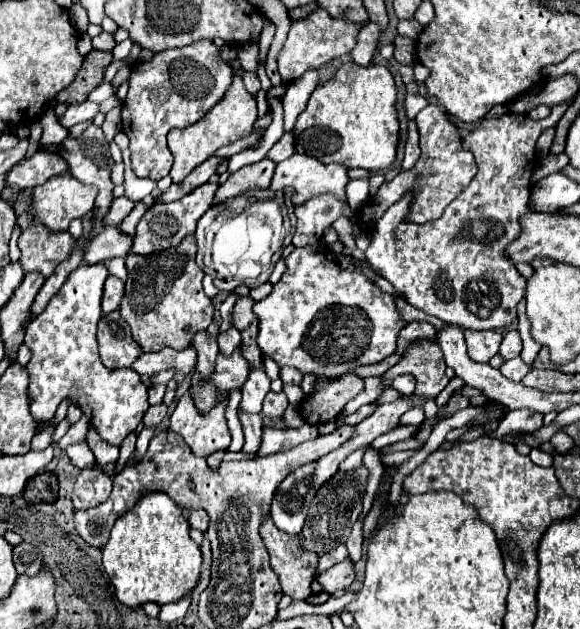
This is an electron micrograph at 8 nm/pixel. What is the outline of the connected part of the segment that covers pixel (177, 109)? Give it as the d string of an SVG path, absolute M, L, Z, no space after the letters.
M212 40L194 42L178 50L158 52L148 62L132 66L130 90L122 104L122 130L130 138L132 170L140 178L160 180L172 168L172 152L166 144L168 130L198 122L218 104L232 82L232 66L222 62Z

